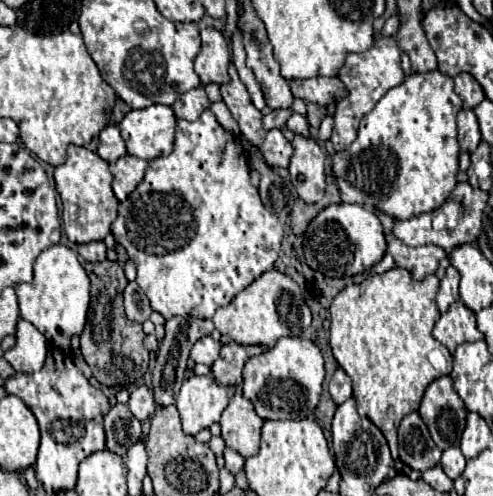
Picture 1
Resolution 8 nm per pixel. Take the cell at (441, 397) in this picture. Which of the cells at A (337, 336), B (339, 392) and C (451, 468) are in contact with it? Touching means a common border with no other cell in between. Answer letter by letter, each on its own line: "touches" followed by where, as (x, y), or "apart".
A: touches (427, 387)
B: apart
C: touches (449, 447)

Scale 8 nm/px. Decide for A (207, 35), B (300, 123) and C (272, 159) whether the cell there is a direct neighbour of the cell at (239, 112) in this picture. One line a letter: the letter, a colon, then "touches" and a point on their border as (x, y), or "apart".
A: touches (229, 75)
B: apart
C: touches (263, 140)

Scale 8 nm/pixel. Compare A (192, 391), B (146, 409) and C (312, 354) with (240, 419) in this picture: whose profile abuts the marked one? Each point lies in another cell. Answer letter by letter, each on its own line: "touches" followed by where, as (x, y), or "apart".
A: touches (224, 408)
B: apart
C: touches (251, 404)

